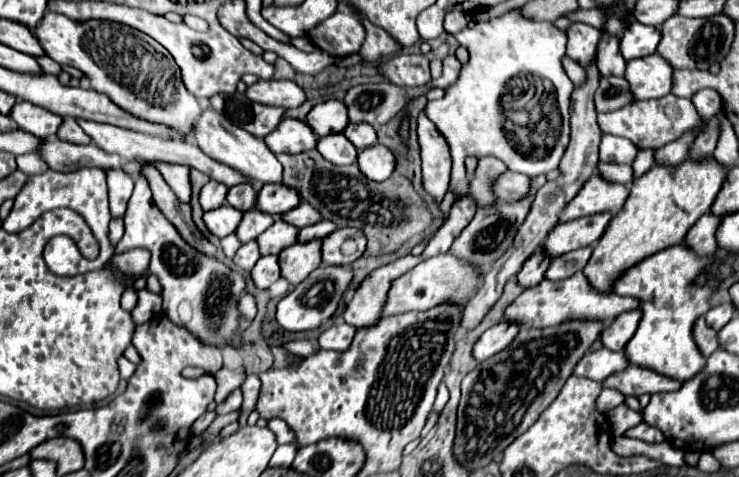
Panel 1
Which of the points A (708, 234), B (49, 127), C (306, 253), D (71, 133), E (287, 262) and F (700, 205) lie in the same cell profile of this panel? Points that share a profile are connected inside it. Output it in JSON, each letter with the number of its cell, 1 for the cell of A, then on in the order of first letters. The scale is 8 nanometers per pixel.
{"A":1,"B":2,"C":3,"D":4,"E":3,"F":5}

